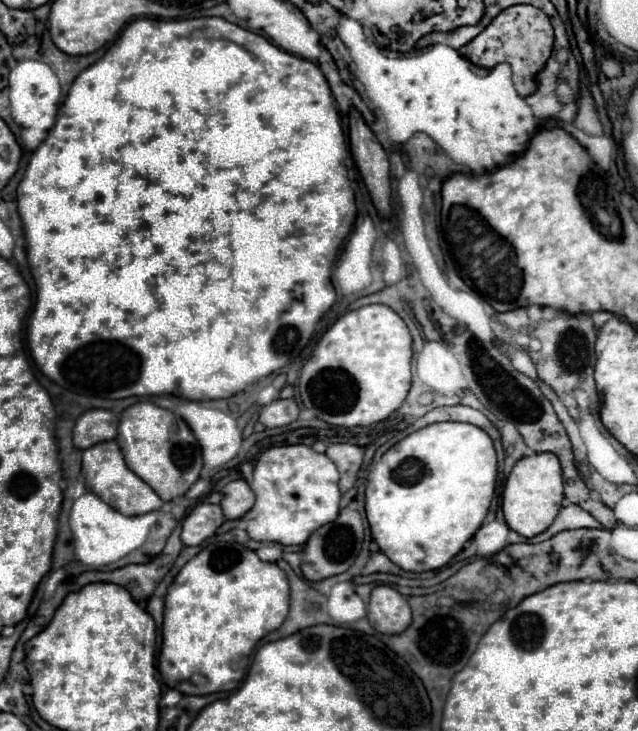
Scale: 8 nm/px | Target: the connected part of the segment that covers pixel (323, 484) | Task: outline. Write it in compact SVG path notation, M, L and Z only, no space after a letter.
M306 444L268 448L256 462L250 488L256 494L256 504L242 520L246 522L248 536L258 542L304 544L316 528L332 522L340 510L338 470L334 462Z

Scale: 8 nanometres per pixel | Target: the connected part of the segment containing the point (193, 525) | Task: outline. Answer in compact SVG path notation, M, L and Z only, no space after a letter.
M198 504L182 524L182 542L186 546L198 546L210 538L224 522L222 508L218 504Z

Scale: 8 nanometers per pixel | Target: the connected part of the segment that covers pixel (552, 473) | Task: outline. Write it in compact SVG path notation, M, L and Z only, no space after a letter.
M534 454L534 456L526 456L522 460L516 462L516 466L512 468L508 480L506 480L506 488L502 494L502 512L506 518L506 524L526 536L532 538L540 532L544 532L556 518L556 514L562 508L564 500L564 484L562 484L562 468L560 468L560 460L550 454Z

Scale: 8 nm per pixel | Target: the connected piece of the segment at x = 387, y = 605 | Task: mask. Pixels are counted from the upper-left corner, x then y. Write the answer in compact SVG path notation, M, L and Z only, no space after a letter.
M376 586L368 602L368 620L382 634L400 634L408 628L412 614L408 602L392 586Z

